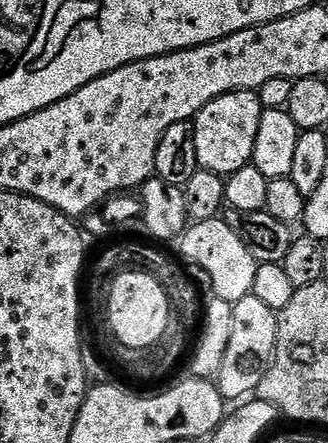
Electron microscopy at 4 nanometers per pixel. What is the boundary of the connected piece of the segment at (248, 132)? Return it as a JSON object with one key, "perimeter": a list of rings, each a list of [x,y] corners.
{"perimeter":[[[255,91],[231,92],[211,100],[192,124],[197,165],[227,178],[252,163],[254,138],[258,138],[258,122],[263,113],[260,97]]]}

